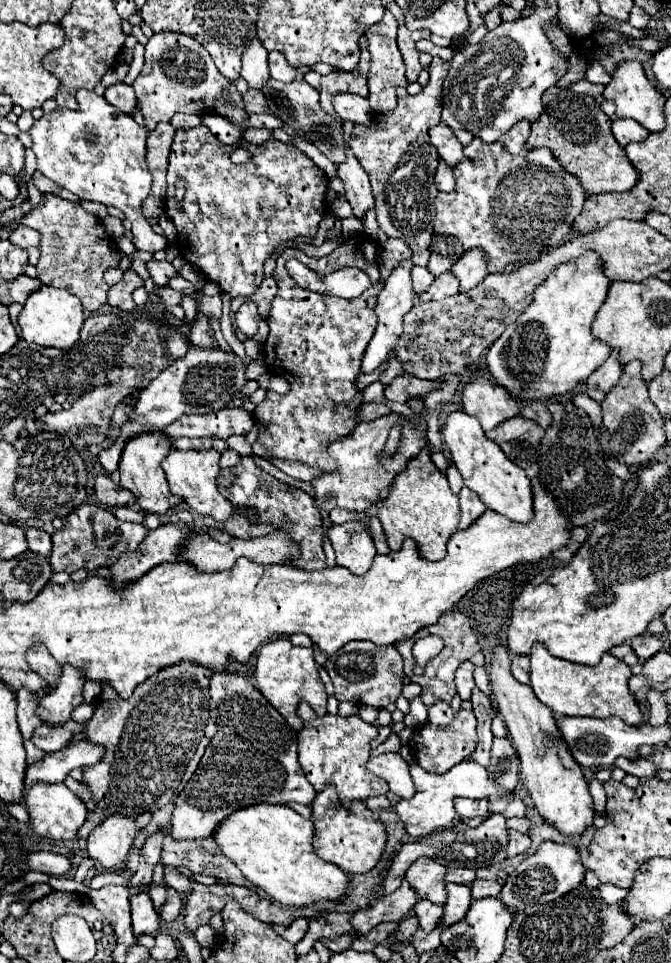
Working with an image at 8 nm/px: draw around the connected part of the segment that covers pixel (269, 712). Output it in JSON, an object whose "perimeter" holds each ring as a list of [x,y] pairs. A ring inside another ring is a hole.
{"perimeter":[[[214,673],[210,681],[210,717],[218,725],[216,737],[206,747],[206,753],[188,781],[184,791],[176,799],[176,807],[172,813],[172,837],[174,839],[200,839],[210,837],[218,825],[242,807],[250,807],[256,803],[288,803],[296,801],[302,805],[312,805],[316,791],[310,781],[304,777],[304,771],[298,763],[298,745],[296,731],[284,721],[284,717],[266,701],[266,697],[256,691],[244,675],[230,673]]]}

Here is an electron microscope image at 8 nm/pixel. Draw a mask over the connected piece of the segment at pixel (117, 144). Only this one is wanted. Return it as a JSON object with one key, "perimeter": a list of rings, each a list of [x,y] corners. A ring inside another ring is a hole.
{"perimeter":[[[80,89],[76,93],[76,101],[76,111],[58,107],[56,111],[34,121],[30,135],[32,151],[38,159],[38,171],[80,199],[118,207],[132,223],[130,231],[136,249],[150,253],[166,249],[166,237],[154,233],[150,223],[140,213],[142,201],[148,197],[152,185],[152,175],[146,167],[148,131],[130,115],[114,109],[94,91]],[[88,135],[94,135],[96,139],[88,141]]]}

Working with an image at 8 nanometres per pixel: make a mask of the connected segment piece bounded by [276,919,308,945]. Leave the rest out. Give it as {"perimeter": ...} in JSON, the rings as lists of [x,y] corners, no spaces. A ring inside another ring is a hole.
{"perimeter":[[[296,919],[288,929],[276,929],[276,933],[284,937],[288,943],[296,945],[304,937],[306,929],[308,929],[308,919]]]}

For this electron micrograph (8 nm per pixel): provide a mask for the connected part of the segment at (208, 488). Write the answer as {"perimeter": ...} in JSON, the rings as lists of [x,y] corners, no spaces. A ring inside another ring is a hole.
{"perimeter":[[[172,449],[168,453],[168,457],[162,461],[162,469],[166,473],[170,491],[174,495],[184,499],[188,503],[188,507],[192,511],[196,511],[198,515],[208,515],[222,523],[232,515],[234,507],[230,505],[230,501],[226,501],[218,493],[218,487],[216,487],[216,477],[220,471],[218,459],[220,459],[220,453],[214,449],[210,449],[210,451],[176,451],[176,449]]]}

